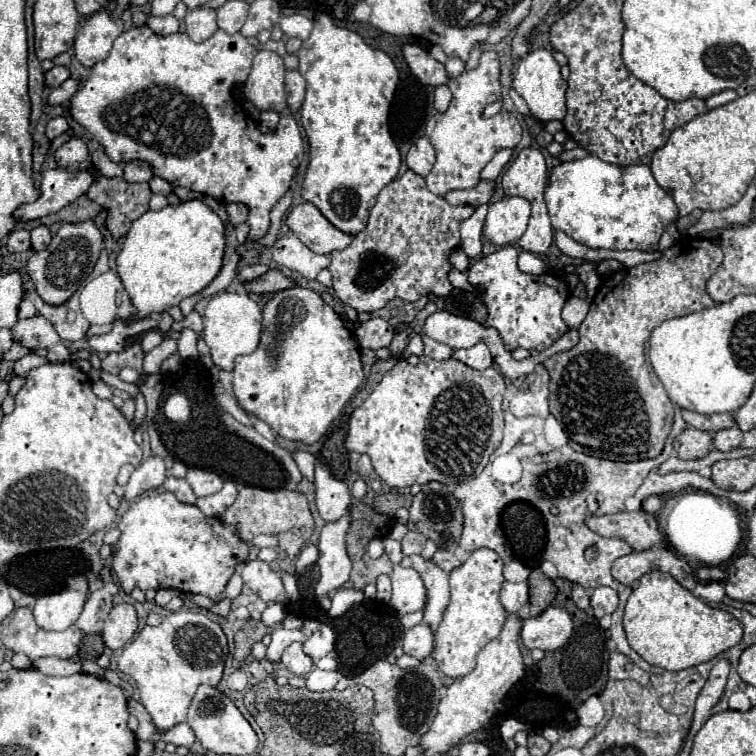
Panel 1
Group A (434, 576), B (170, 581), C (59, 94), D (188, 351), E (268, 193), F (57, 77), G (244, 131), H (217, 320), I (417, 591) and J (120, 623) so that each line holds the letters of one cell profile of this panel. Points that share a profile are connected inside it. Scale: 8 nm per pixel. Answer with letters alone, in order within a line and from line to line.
A
B
C
D
E G
F
H
I
J

